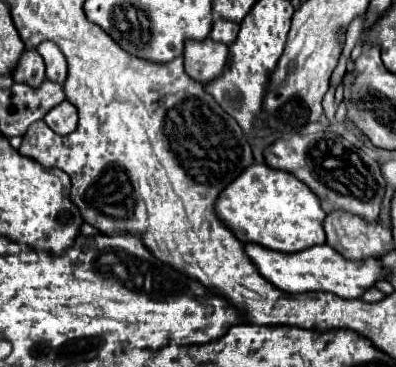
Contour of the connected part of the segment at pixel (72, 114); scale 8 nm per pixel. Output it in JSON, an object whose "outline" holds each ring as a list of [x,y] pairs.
{"outline":[[[62,101],[62,105],[58,105],[46,113],[44,121],[54,133],[70,135],[78,125],[78,111],[70,101]]]}

